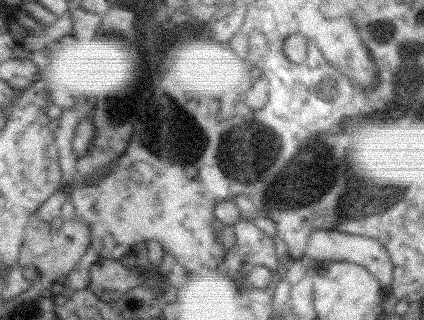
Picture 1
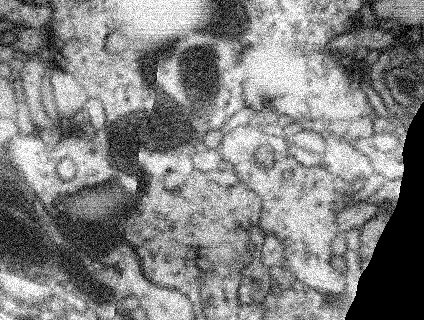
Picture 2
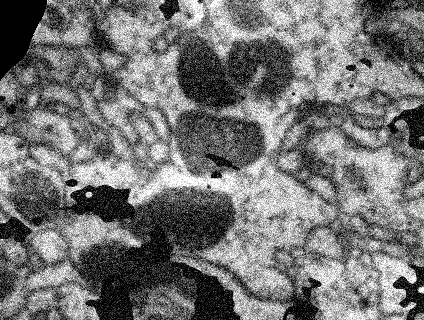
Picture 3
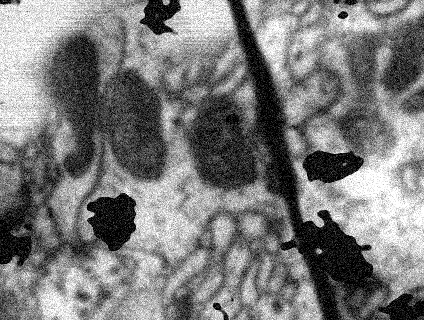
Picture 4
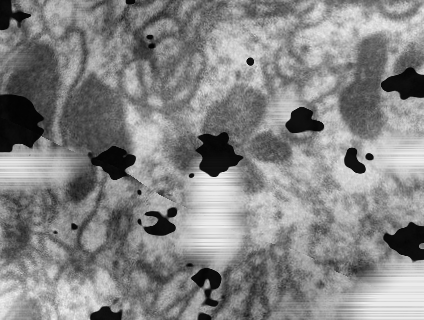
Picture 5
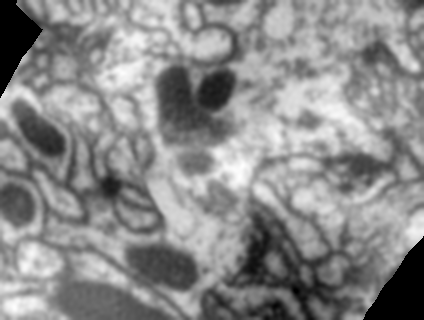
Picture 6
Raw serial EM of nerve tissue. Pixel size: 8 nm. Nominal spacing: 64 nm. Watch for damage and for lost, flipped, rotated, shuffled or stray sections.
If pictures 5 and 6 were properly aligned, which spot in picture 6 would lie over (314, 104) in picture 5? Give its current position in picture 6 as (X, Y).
(205, 24)

